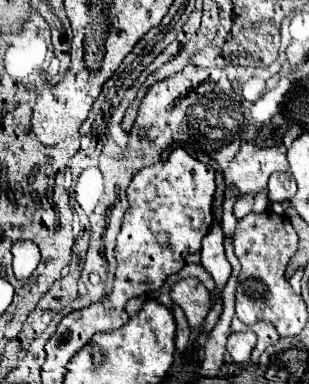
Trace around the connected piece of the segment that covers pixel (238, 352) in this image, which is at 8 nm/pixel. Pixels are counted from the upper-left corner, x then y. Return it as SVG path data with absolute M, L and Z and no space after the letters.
M252 331L246 333L230 333L228 343L226 343L226 351L230 353L230 357L236 363L244 363L250 359L250 353L256 345L256 335Z

